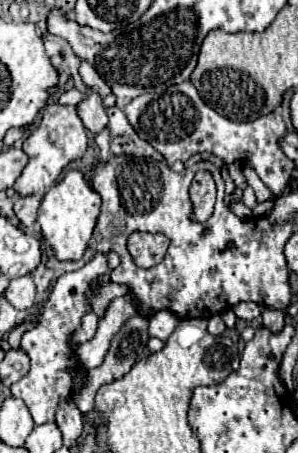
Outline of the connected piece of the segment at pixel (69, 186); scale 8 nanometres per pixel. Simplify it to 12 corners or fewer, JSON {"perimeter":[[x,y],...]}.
{"perimeter":[[82,171],[44,193],[38,223],[60,261],[84,255],[100,197]]}

